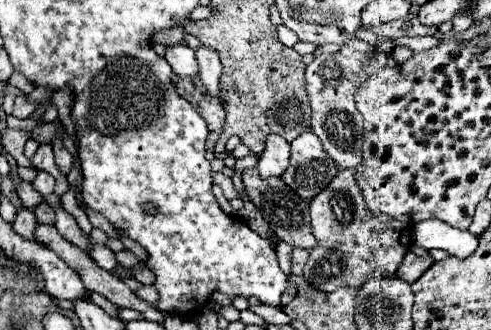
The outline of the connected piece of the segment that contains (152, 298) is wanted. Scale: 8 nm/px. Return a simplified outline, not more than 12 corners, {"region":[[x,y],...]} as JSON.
{"region":[[144,286],[138,290],[142,300],[156,308],[158,290],[156,286]]}

